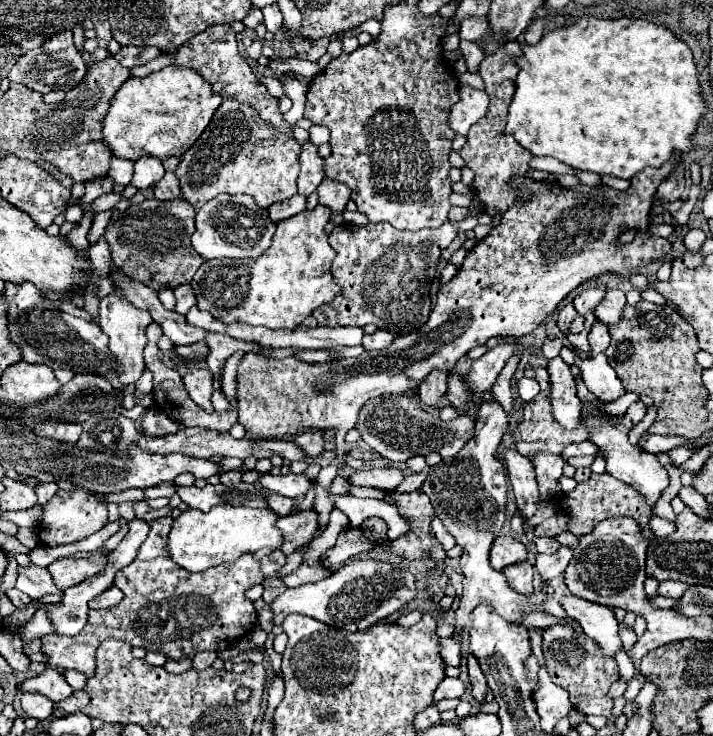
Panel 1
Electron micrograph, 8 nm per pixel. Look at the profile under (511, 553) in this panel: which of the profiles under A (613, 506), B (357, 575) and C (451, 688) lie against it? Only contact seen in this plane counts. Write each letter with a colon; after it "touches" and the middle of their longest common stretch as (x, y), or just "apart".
A: apart
B: apart
C: apart

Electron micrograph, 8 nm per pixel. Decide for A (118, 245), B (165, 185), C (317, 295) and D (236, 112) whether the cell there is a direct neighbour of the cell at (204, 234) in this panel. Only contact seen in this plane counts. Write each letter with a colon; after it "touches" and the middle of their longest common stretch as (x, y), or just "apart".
A: touches (191, 237)
B: apart
C: touches (246, 256)
D: touches (235, 194)

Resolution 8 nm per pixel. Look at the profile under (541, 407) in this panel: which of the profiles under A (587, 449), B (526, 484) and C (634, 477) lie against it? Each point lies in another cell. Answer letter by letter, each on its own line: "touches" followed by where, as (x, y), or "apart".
A: touches (571, 443)
B: touches (522, 454)
C: touches (585, 426)

